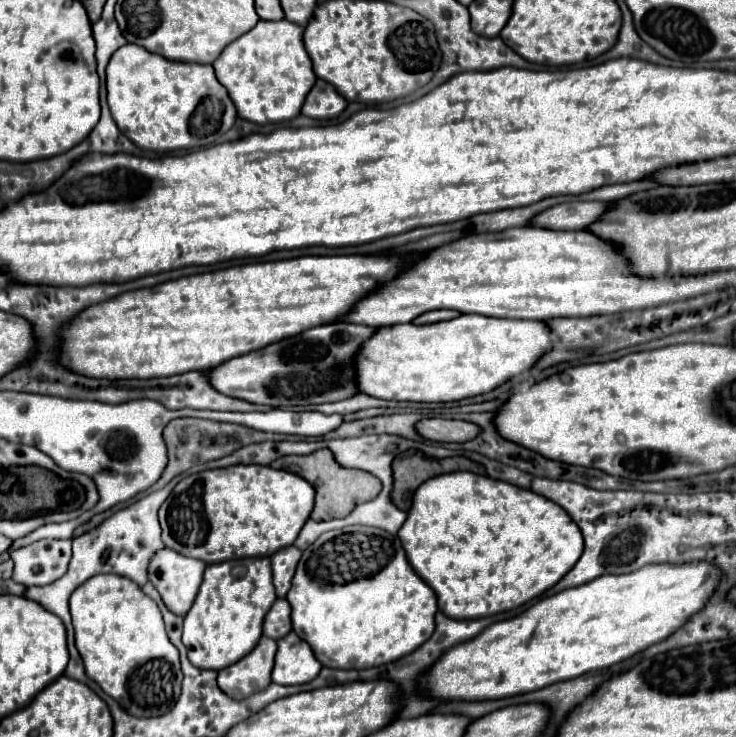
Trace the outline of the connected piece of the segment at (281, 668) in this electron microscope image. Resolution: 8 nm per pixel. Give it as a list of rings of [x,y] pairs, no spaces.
[[[294,632],[278,640],[276,666],[272,670],[272,682],[282,686],[304,684],[318,676],[322,664],[316,660],[312,648]]]

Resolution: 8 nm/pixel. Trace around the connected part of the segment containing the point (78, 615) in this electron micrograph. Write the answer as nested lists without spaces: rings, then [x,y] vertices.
[[[100,574],[96,578],[90,578],[82,586],[78,586],[78,590],[74,590],[70,598],[70,614],[76,648],[82,656],[86,676],[94,680],[108,696],[112,696],[128,714],[134,714],[136,718],[152,718],[162,716],[176,706],[178,696],[182,692],[182,670],[178,650],[168,640],[162,614],[156,602],[148,598],[138,584],[114,574]]]

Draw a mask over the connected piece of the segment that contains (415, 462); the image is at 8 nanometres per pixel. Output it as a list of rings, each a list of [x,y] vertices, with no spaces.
[[[404,454],[398,456],[392,464],[394,468],[394,490],[392,490],[392,500],[394,504],[408,512],[412,494],[418,490],[422,482],[426,482],[432,476],[440,476],[444,472],[456,472],[456,470],[472,470],[472,472],[484,472],[484,468],[470,458],[464,456],[454,456],[454,458],[424,458],[422,454]]]

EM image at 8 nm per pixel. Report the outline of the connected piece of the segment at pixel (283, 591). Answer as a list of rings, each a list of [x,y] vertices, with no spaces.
[[[296,546],[282,548],[274,556],[270,556],[270,560],[272,560],[272,574],[274,574],[274,586],[276,586],[278,598],[286,598],[300,556],[302,556],[302,550],[298,550]]]

